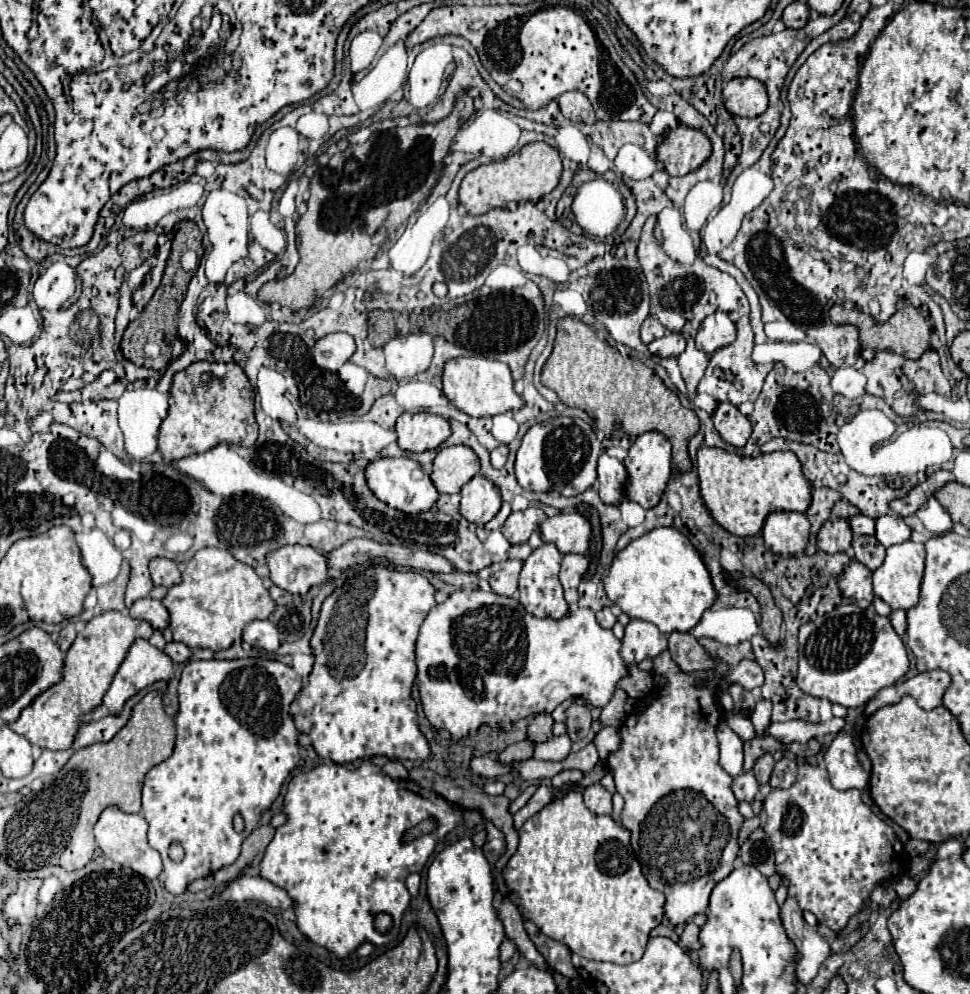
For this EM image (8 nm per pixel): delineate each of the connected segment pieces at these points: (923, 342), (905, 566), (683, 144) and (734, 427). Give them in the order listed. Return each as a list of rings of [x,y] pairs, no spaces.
[[[835,304],[829,310],[829,316],[831,316],[833,324],[853,324],[853,326],[857,326],[859,328],[859,342],[861,342],[861,346],[867,348],[867,350],[873,350],[873,352],[877,352],[877,350],[889,350],[889,352],[901,354],[905,358],[917,360],[929,348],[931,326],[927,324],[927,320],[911,304],[899,304],[897,312],[885,324],[877,322],[873,316],[863,314],[857,308],[845,310],[845,306],[841,306],[841,304]]]
[[[909,540],[909,542],[887,548],[887,558],[885,558],[883,566],[873,572],[875,596],[885,600],[893,610],[913,608],[919,602],[923,568],[925,568],[925,546],[923,544],[917,544],[917,542]]]
[[[677,126],[675,130],[669,130],[661,144],[657,146],[657,160],[663,162],[663,168],[667,170],[669,176],[685,176],[687,172],[697,170],[707,158],[711,156],[711,142],[709,138],[695,128],[689,126]]]
[[[721,402],[715,408],[713,422],[717,432],[725,442],[729,442],[735,448],[743,448],[751,436],[751,422],[733,406],[727,402]]]

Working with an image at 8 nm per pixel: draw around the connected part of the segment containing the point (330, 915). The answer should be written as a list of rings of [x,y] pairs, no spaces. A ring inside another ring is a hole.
[[[365,760],[357,770],[349,770],[341,764],[319,764],[309,772],[295,774],[287,784],[283,812],[287,822],[277,828],[275,838],[267,846],[259,864],[259,876],[287,890],[295,902],[293,910],[297,916],[297,928],[311,938],[311,942],[331,950],[337,958],[347,958],[365,942],[385,946],[397,938],[403,912],[411,902],[405,878],[411,872],[423,870],[433,854],[437,836],[445,836],[463,822],[463,814],[437,792],[431,792],[413,780],[393,780],[369,760]],[[427,818],[435,820],[435,830],[431,834],[423,834],[411,842],[401,842],[405,830]],[[379,912],[389,912],[395,918],[395,928],[387,934],[379,934],[373,926],[373,918]]]

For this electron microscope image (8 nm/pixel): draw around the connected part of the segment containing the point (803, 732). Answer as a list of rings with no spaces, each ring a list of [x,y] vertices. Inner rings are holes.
[[[831,718],[829,722],[815,722],[815,724],[811,724],[807,720],[791,720],[791,722],[769,724],[767,734],[777,738],[779,742],[785,742],[785,744],[791,744],[791,742],[807,744],[811,738],[841,732],[843,724],[845,724],[843,718]]]

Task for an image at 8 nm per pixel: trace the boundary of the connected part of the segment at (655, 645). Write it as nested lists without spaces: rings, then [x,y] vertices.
[[[631,620],[625,626],[621,640],[621,656],[627,664],[639,664],[645,658],[655,658],[667,648],[667,634],[645,620]]]

